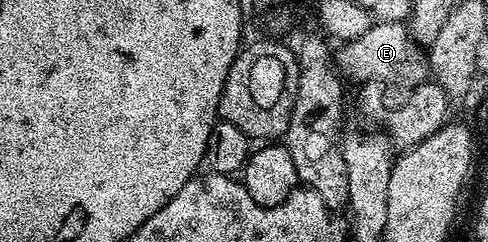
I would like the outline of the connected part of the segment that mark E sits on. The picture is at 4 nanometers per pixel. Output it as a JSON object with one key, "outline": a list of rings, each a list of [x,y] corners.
{"outline":[[[375,22],[365,36],[342,43],[333,61],[344,79],[352,78],[358,84],[379,80],[375,78],[396,78],[403,88],[416,88],[429,78],[428,55],[412,38],[410,29],[404,23]]]}

